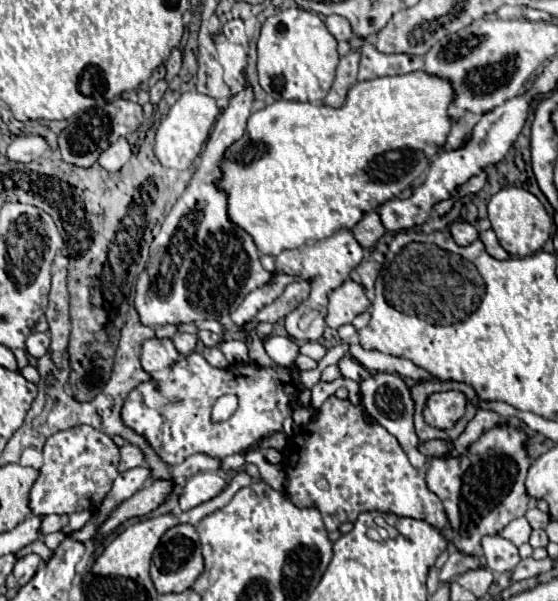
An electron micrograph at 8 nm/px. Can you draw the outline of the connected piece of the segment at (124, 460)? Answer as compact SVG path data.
M125 444L121 448L121 462L119 462L119 472L125 472L125 470L131 470L131 468L137 468L143 464L143 454L139 448L131 446L131 444Z

